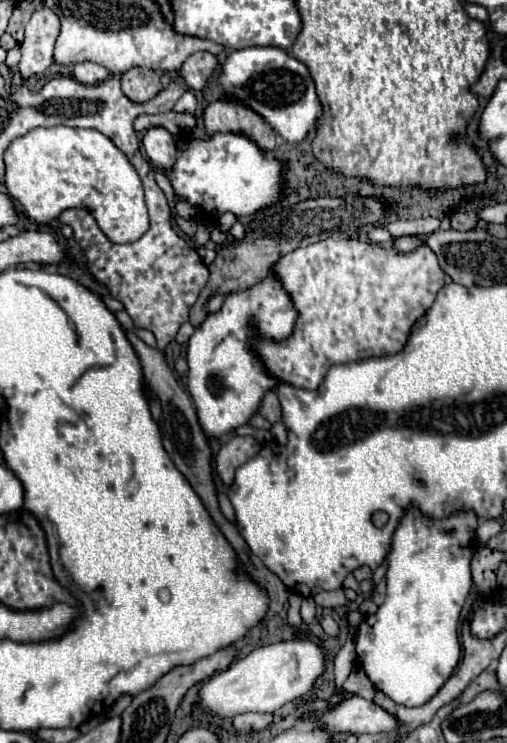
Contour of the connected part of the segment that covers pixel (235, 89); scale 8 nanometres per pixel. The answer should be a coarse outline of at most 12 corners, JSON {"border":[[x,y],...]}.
{"border":[[279,46],[233,52],[221,90],[287,142],[323,106],[307,66]]}

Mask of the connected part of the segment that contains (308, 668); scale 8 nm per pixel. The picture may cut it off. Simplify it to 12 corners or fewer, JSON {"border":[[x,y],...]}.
{"border":[[309,638],[261,646],[201,688],[221,716],[275,712],[327,666]]}

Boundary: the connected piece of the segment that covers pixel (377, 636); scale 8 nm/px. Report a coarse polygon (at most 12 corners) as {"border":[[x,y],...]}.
{"border":[[477,516],[393,534],[361,668],[421,706],[453,674]]}

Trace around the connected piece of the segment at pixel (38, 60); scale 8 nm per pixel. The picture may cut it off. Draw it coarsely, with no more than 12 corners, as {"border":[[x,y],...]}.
{"border":[[37,10],[25,26],[19,70],[23,78],[53,64],[59,18]]}

